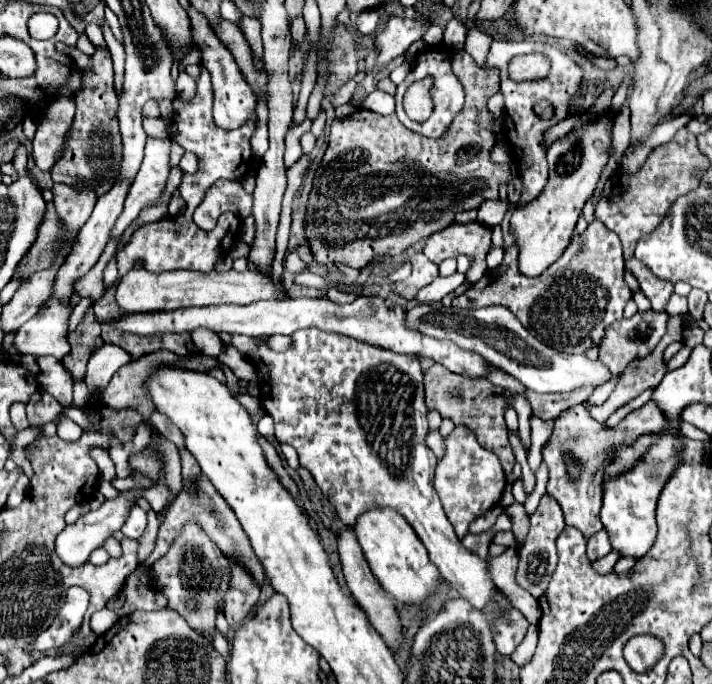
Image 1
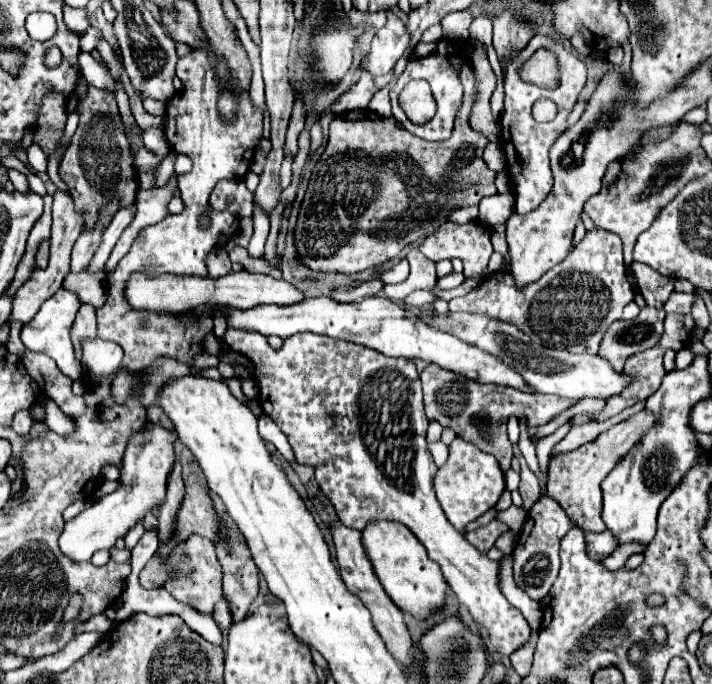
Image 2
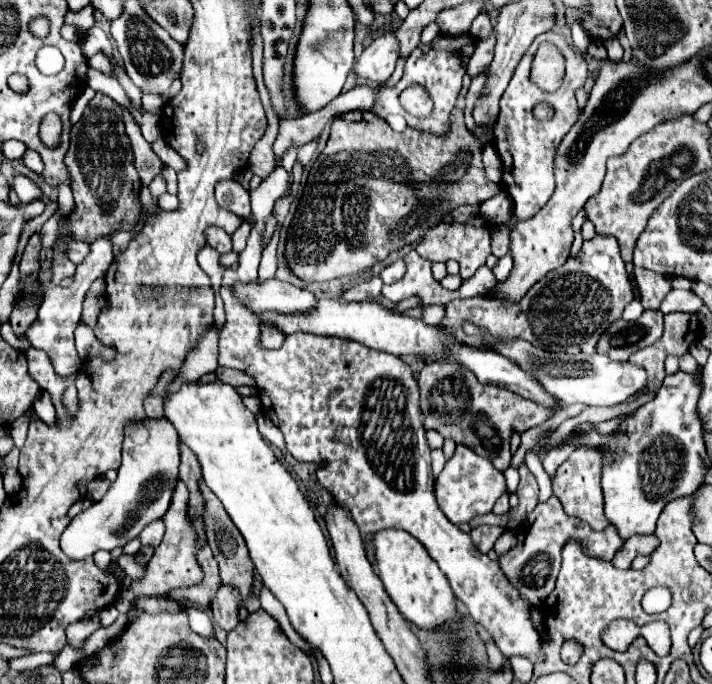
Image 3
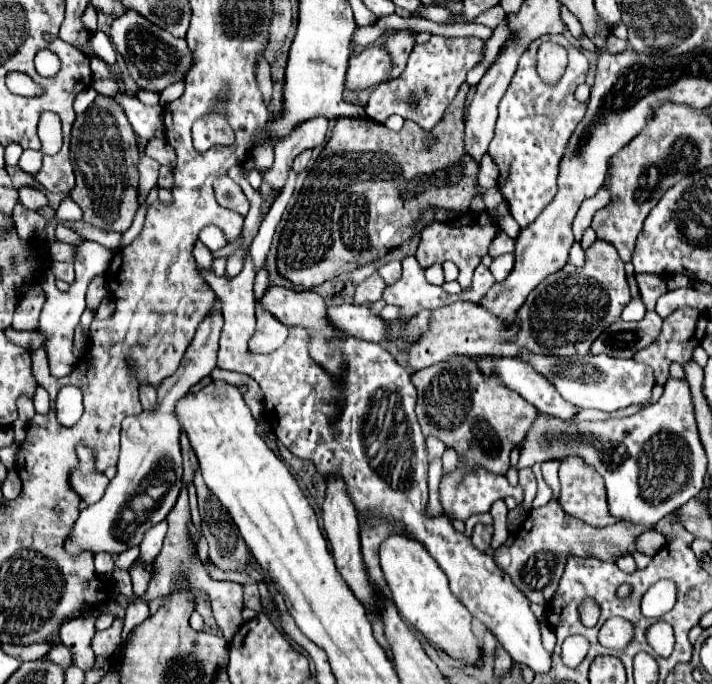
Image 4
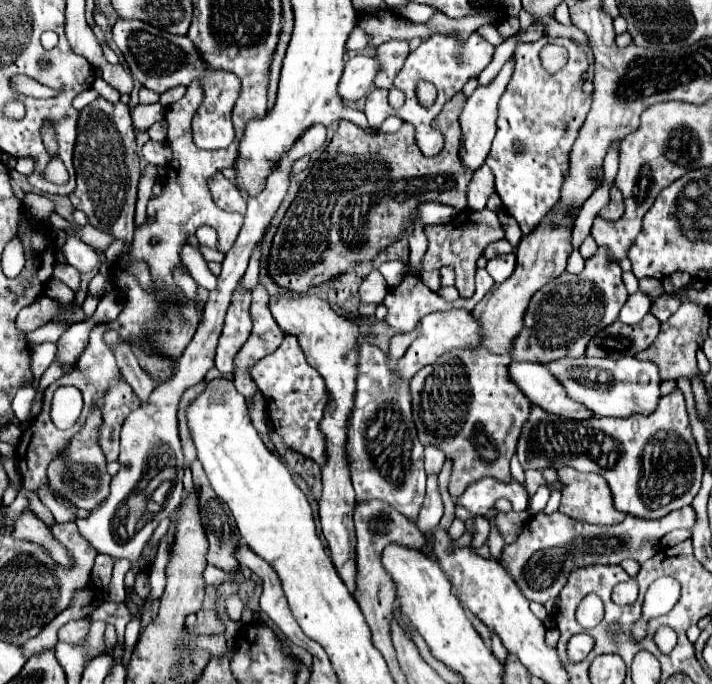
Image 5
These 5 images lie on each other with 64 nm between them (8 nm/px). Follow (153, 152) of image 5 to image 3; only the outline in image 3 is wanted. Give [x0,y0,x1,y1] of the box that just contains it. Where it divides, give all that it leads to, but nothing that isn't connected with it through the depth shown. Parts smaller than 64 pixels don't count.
[152,138,186,172]

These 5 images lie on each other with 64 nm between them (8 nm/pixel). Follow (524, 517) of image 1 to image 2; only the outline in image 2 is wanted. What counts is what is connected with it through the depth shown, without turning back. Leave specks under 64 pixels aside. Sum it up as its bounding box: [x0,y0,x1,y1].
[496,506,526,534]

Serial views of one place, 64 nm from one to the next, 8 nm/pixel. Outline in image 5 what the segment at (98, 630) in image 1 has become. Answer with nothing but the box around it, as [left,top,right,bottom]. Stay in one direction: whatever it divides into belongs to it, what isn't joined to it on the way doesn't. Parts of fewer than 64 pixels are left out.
[58,618,90,644]

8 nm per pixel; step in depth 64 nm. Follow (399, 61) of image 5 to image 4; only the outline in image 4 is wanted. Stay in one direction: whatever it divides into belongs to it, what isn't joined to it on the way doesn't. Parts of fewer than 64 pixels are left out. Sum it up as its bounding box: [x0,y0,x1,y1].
[384,30,414,82]

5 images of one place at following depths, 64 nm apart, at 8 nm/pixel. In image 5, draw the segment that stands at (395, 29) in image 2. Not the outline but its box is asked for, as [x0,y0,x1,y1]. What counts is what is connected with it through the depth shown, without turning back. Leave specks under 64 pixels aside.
[338,56,378,102]

